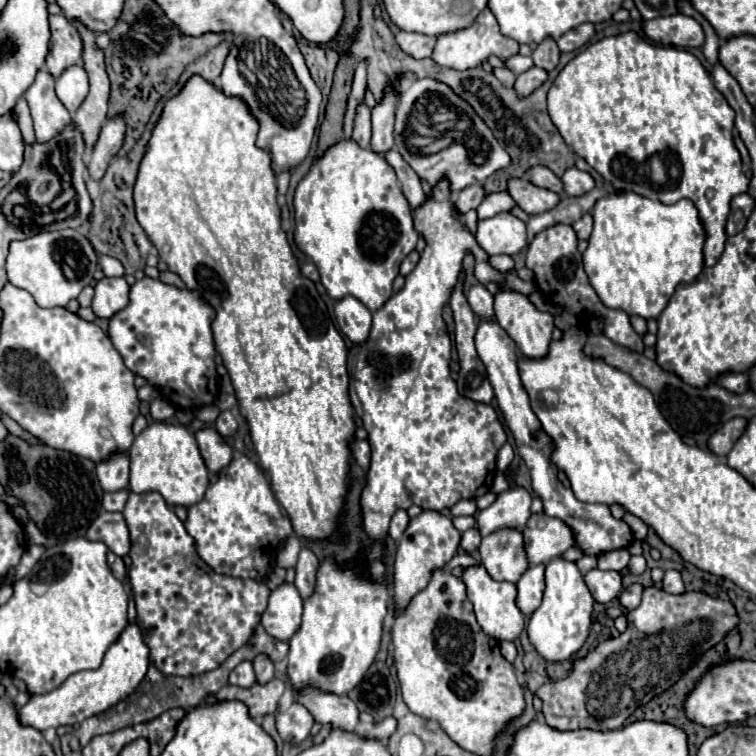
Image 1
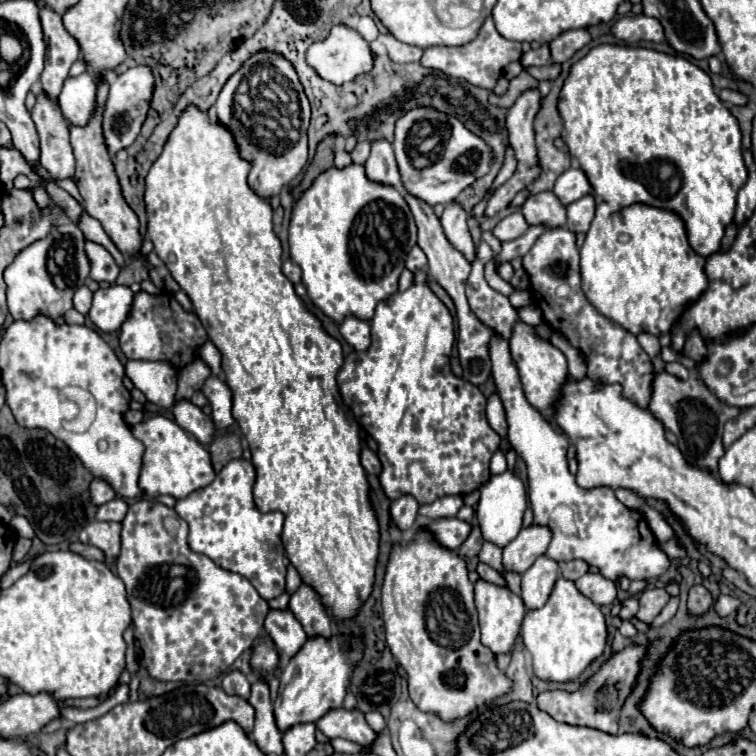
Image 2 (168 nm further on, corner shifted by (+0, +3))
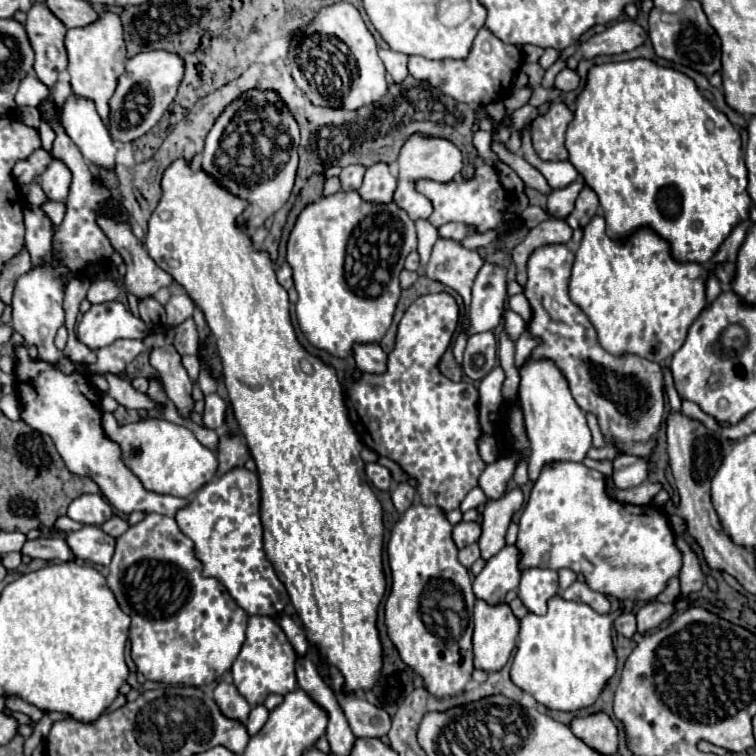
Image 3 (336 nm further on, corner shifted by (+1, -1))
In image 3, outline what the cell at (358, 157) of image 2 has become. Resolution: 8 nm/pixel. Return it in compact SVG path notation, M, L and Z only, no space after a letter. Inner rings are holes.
M357 164L343 168L341 174L339 174L341 190L343 190L343 192L359 190L359 188L361 188L361 182L363 182L363 174L365 174L365 168L363 168L363 166L357 166Z

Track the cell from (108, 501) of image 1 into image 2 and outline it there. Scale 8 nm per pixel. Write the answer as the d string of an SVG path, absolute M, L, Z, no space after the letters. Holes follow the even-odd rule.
M114 498L114 500L110 500L110 502L106 502L98 508L96 518L98 520L116 520L116 522L120 522L126 516L126 510L128 510L126 500L124 498Z

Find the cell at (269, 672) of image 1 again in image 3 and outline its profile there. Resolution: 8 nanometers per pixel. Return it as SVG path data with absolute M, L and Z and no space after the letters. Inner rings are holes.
M261 704L261 706L255 706L253 710L251 710L251 714L249 714L249 720L247 720L247 724L245 724L245 728L247 728L247 732L253 736L255 732L259 732L259 728L263 728L263 724L267 722L267 716L269 716L269 712L267 712L267 708Z

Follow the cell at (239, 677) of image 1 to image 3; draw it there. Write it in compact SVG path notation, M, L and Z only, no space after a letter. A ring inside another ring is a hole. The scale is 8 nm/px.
M229 682L217 684L213 696L215 696L215 702L217 702L219 710L223 712L223 716L227 716L231 720L239 720L243 724L247 722L251 706L247 704L247 700L243 700L243 696L239 696L239 692L233 684L229 684Z

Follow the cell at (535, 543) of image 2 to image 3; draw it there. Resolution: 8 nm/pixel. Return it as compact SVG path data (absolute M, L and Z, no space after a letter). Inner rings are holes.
M505 546L495 554L485 568L472 581L473 594L477 600L485 600L489 606L505 602L509 590L519 586L519 550L515 546Z

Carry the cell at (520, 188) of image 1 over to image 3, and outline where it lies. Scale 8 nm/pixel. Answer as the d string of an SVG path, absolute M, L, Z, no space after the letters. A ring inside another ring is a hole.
M545 220L531 228L527 238L513 250L513 262L517 266L517 282L523 286L527 280L527 260L529 256L547 244L567 244L573 236L573 228L561 220Z

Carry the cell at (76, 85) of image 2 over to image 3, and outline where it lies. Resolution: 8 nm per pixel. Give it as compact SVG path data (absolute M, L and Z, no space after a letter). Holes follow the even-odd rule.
M71 96L65 102L61 124L87 162L107 172L115 170L117 146L111 140L105 124L99 120L93 104L87 104L87 100L75 100L75 96Z

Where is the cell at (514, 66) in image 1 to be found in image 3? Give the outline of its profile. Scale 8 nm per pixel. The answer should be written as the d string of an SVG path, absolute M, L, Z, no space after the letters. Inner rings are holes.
M565 68L563 72L559 72L557 78L555 78L555 86L557 86L559 90L563 90L563 92L577 90L579 84L581 84L581 80L579 80L577 72L573 72L573 70L569 70L569 68Z

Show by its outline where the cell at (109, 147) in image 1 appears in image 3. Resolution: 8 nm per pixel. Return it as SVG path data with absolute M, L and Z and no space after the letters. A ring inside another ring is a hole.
M147 50L127 60L125 74L119 78L115 96L111 98L109 134L117 142L133 142L149 132L165 114L169 104L177 96L177 88L185 74L185 62L179 54L169 50Z

